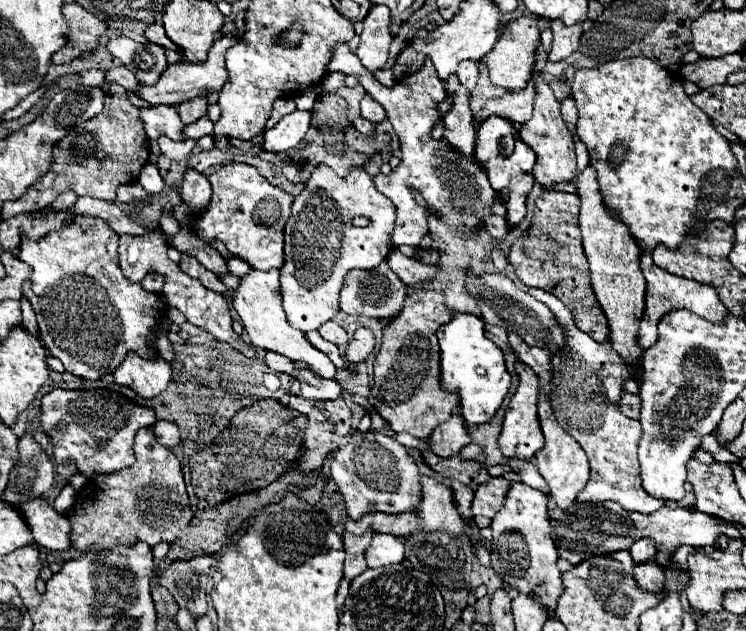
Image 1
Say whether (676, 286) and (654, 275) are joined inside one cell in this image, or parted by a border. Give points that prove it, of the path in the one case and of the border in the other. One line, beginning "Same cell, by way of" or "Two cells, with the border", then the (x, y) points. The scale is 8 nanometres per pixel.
Same cell, by way of (663, 288)

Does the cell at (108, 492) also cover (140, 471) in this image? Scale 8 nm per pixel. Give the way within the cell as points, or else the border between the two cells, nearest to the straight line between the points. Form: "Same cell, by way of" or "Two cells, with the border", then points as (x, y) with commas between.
Same cell, by way of (133, 488)

